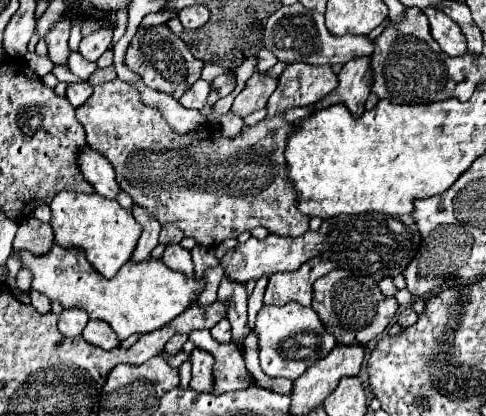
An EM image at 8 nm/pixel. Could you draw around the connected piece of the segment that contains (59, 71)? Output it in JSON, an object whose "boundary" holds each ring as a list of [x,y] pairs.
{"boundary":[[[54,65],[52,69],[52,73],[57,77],[60,82],[66,83],[81,83],[87,80],[82,80],[75,76],[74,74],[70,73],[66,66],[56,66]]]}

